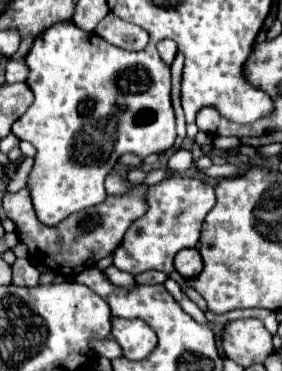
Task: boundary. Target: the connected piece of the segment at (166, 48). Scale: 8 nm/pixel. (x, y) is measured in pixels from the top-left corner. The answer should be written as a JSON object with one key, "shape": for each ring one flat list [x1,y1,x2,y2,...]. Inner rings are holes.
{"shape":[[163,39,163,41,157,43,157,49,159,49,159,53,161,53,161,59,171,65,171,63,173,63,173,57,175,57,175,53,177,53,177,45,175,45,171,39]]}

